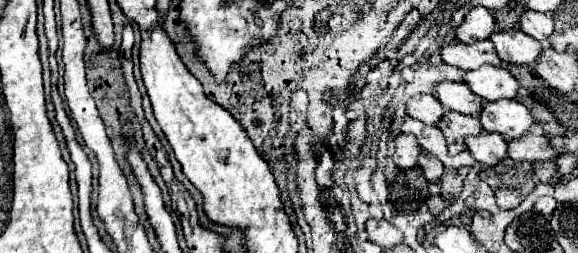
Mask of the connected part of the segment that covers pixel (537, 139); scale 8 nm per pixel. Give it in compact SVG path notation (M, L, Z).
M528 133L528 137L510 141L508 157L512 157L514 161L542 163L542 161L554 161L556 153L554 153L554 147L546 135Z

